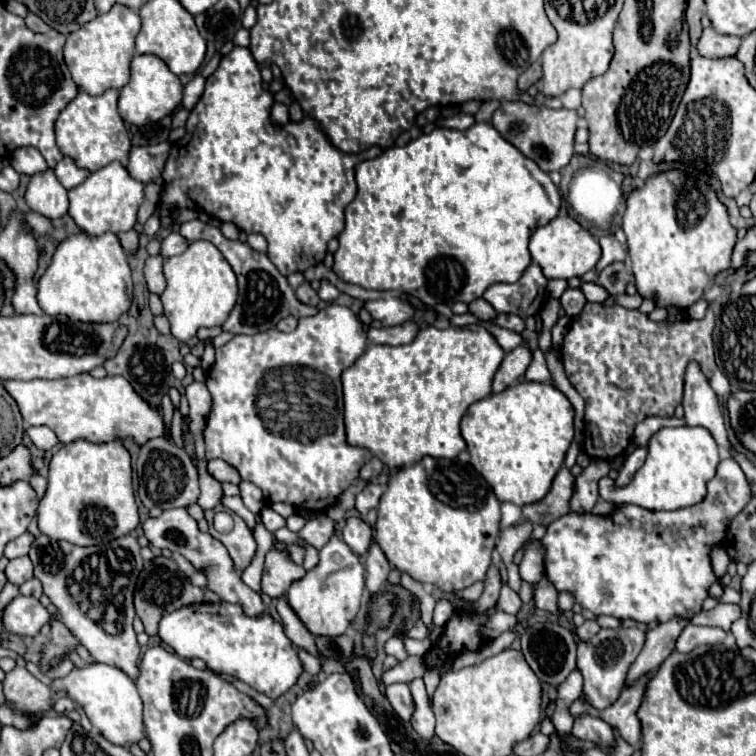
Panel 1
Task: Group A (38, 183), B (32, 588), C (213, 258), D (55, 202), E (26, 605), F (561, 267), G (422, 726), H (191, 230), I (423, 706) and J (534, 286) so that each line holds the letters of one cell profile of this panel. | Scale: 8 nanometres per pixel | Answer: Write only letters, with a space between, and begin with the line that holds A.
A D
B
C
E
F
G I
H
J

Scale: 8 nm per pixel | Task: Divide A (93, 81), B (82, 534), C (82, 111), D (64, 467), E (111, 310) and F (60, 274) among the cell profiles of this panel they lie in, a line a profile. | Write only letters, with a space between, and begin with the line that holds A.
A
B D
C
E F

